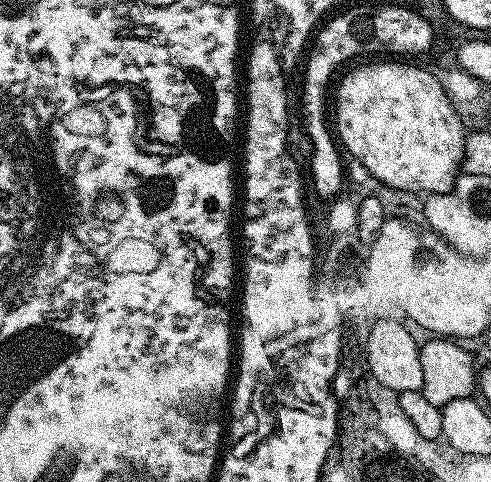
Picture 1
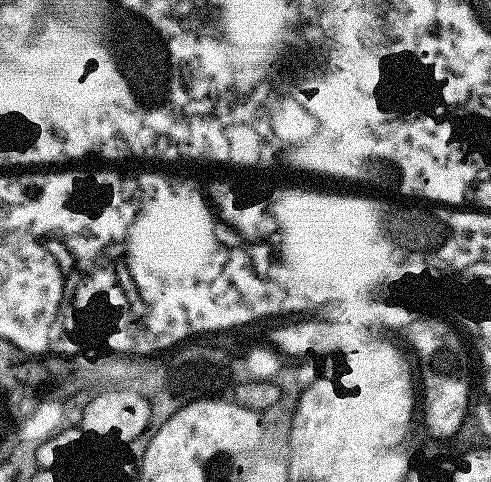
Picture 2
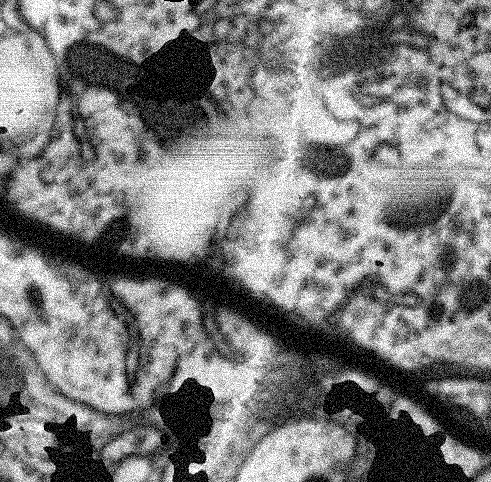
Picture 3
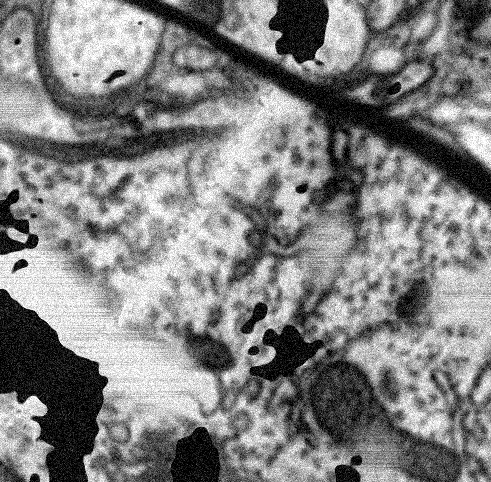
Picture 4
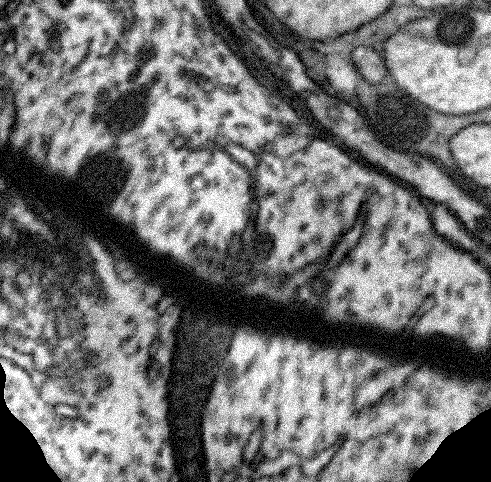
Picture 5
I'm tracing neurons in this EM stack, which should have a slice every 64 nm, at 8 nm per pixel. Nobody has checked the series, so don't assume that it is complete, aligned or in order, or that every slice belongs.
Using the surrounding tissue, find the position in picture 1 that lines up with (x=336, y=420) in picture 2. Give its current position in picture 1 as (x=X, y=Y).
(x=400, y=147)

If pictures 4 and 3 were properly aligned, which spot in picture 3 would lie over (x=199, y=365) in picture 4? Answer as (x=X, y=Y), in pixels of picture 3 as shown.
(x=328, y=145)

